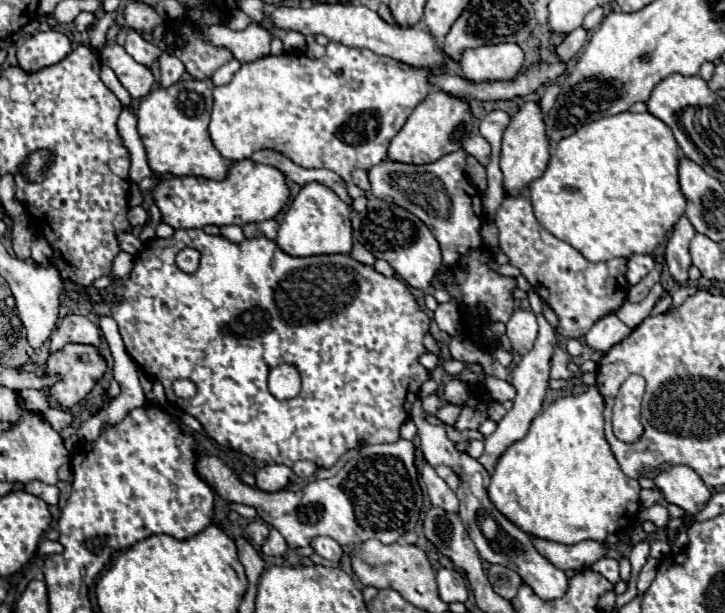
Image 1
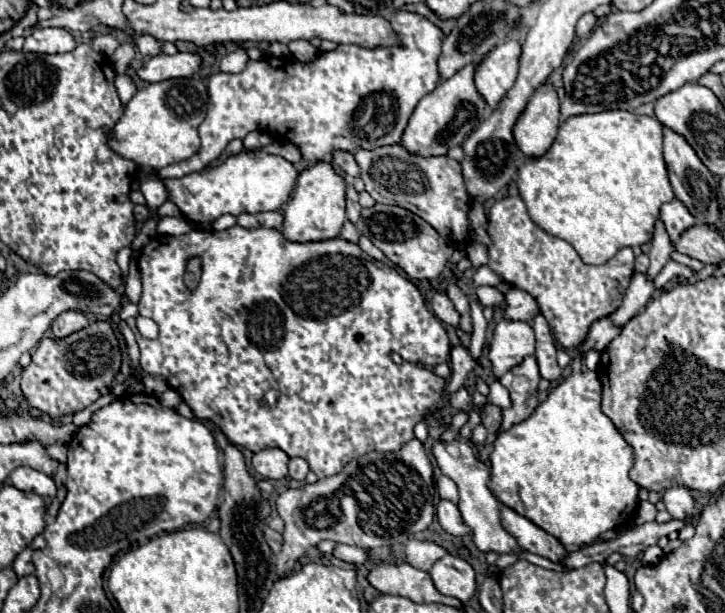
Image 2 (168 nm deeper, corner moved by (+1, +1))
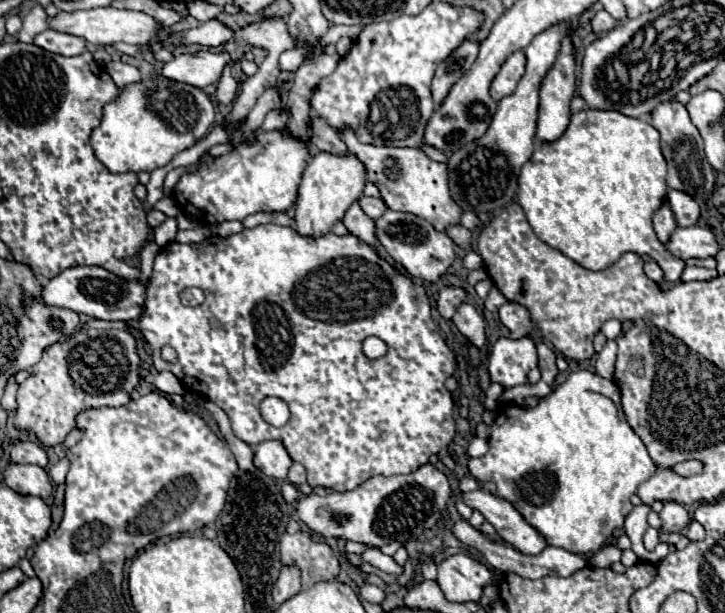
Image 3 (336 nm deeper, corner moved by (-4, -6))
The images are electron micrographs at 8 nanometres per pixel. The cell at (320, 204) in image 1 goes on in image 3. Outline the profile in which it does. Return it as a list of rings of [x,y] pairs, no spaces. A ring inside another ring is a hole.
[[[330,153],[314,155],[304,173],[298,187],[298,201],[296,201],[296,215],[294,215],[294,229],[302,237],[322,237],[332,231],[336,221],[342,221],[346,209],[362,197],[362,189],[366,183],[364,165],[354,157],[334,157]]]

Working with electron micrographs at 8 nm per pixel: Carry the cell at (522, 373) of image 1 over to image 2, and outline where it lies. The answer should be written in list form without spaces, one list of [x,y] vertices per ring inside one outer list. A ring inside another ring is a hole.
[[[527,356],[519,366],[515,366],[513,370],[509,370],[499,382],[509,390],[513,406],[509,410],[503,410],[503,422],[501,422],[501,430],[511,428],[513,424],[525,420],[537,402],[537,384],[539,384],[541,376],[539,376],[539,368],[537,368],[537,360],[533,356]]]

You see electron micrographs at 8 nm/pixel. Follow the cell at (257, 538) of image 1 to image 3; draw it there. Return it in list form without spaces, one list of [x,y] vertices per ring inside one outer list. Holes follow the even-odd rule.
[[[298,531],[294,535],[284,533],[280,539],[280,557],[284,565],[298,565],[302,571],[302,589],[310,589],[314,583],[330,581],[338,575],[340,565],[332,549],[316,541],[310,533]]]

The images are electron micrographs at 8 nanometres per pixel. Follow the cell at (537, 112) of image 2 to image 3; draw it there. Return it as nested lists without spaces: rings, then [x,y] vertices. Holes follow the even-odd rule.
[[[566,37],[562,41],[562,49],[560,55],[554,63],[554,67],[548,71],[548,75],[542,81],[540,87],[540,109],[538,109],[538,127],[536,127],[536,141],[540,143],[552,143],[558,137],[562,137],[562,133],[566,131],[566,125],[570,123],[570,99],[574,95],[574,85],[576,77],[574,77],[574,55],[572,55],[572,37]]]

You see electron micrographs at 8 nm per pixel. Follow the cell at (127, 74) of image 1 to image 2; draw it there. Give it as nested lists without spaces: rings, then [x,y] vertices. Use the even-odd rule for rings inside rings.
[[[177,52],[173,56],[157,54],[143,64],[137,76],[145,82],[161,82],[167,78],[189,78],[199,70],[199,66],[201,56],[193,52]]]

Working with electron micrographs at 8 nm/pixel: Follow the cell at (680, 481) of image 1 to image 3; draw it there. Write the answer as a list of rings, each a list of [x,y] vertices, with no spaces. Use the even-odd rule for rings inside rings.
[[[676,501],[664,503],[664,509],[660,511],[660,519],[662,519],[662,531],[668,533],[680,533],[692,521],[688,509]]]

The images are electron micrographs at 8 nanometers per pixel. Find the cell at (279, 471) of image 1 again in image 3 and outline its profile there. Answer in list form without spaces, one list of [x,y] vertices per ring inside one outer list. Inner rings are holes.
[[[264,441],[254,447],[254,465],[272,479],[286,479],[288,469],[292,465],[290,455],[286,453],[280,441]]]

